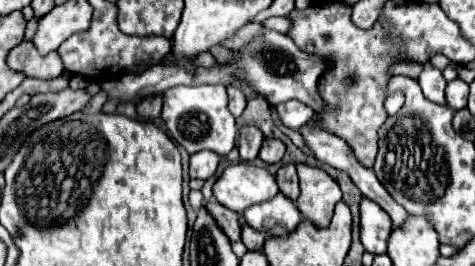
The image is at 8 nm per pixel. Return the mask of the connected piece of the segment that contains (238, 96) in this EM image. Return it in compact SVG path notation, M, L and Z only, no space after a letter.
M228 86L228 98L230 98L230 112L234 116L240 116L244 112L244 108L246 108L244 92L240 88L236 88L236 86Z

